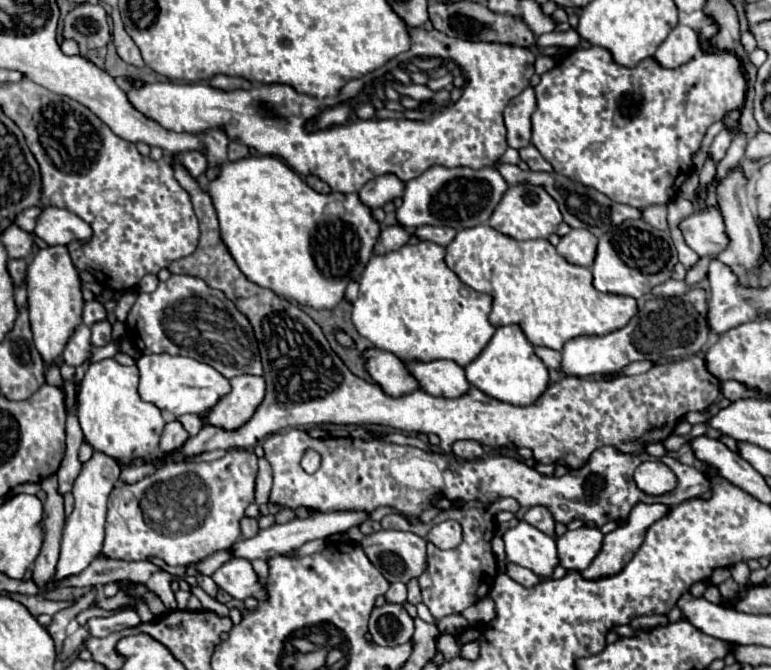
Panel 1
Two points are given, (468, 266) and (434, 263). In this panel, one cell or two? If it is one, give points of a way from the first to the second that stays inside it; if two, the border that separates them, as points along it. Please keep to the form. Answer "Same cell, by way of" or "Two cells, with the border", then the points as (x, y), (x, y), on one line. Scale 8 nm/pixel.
Two cells, with the border (446, 247), (445, 261), (448, 268), (466, 286), (492, 296), (493, 304), (489, 321), (490, 324), (496, 327)

